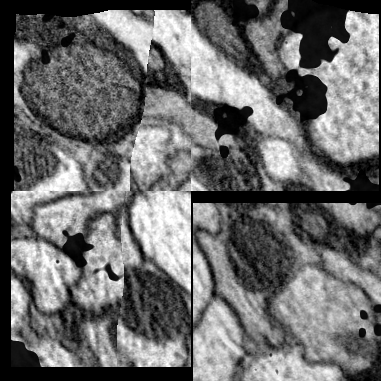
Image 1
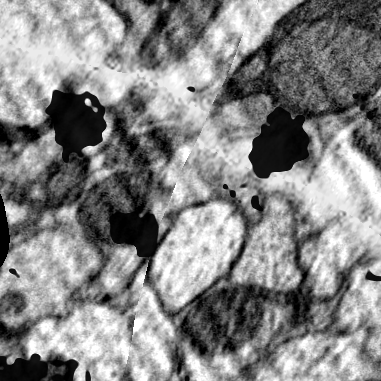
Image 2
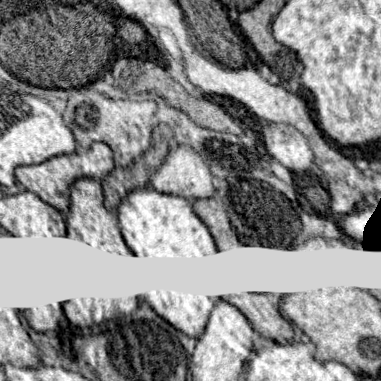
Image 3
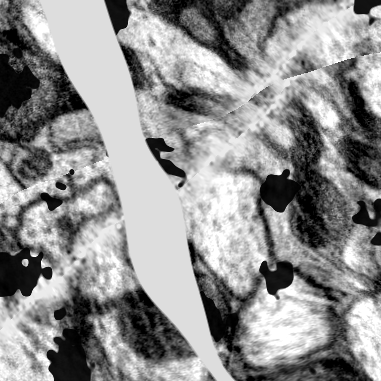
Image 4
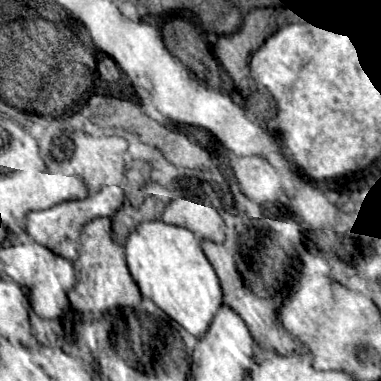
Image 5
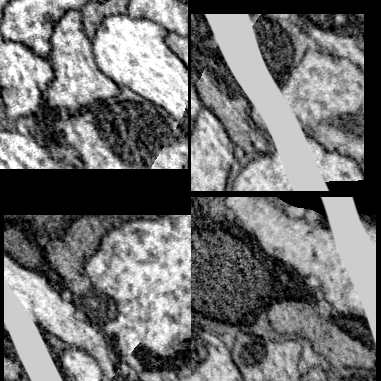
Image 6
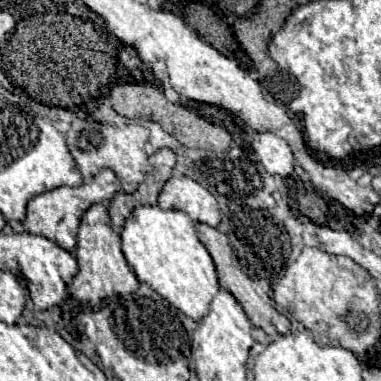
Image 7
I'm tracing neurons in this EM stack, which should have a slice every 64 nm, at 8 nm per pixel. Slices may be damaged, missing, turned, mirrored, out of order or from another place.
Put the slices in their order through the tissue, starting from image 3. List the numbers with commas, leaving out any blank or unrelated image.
3, 2, 5, 1, 7, 6, 4

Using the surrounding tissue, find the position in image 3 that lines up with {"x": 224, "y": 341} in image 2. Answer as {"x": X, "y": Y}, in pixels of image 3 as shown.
{"x": 145, "y": 377}

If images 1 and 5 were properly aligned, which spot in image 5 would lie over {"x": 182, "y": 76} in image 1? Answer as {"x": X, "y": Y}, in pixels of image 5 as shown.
{"x": 136, "y": 86}

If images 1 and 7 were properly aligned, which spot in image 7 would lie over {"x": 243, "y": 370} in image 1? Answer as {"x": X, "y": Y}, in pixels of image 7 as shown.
{"x": 253, "y": 358}

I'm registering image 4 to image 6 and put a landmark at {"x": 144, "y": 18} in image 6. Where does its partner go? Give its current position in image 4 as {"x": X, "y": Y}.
{"x": 247, "y": 170}

